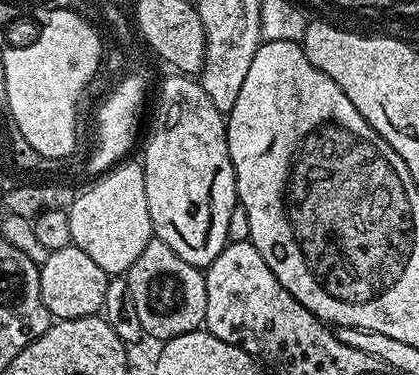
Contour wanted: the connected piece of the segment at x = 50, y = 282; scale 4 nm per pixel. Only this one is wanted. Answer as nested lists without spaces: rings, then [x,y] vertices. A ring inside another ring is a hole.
[[[72,244],[67,248],[51,250],[48,251],[45,262],[40,263],[40,267],[39,288],[43,292],[43,304],[47,304],[54,319],[75,320],[102,313],[110,275],[103,268],[99,268],[99,264],[95,264],[95,260],[87,256],[87,252]]]

